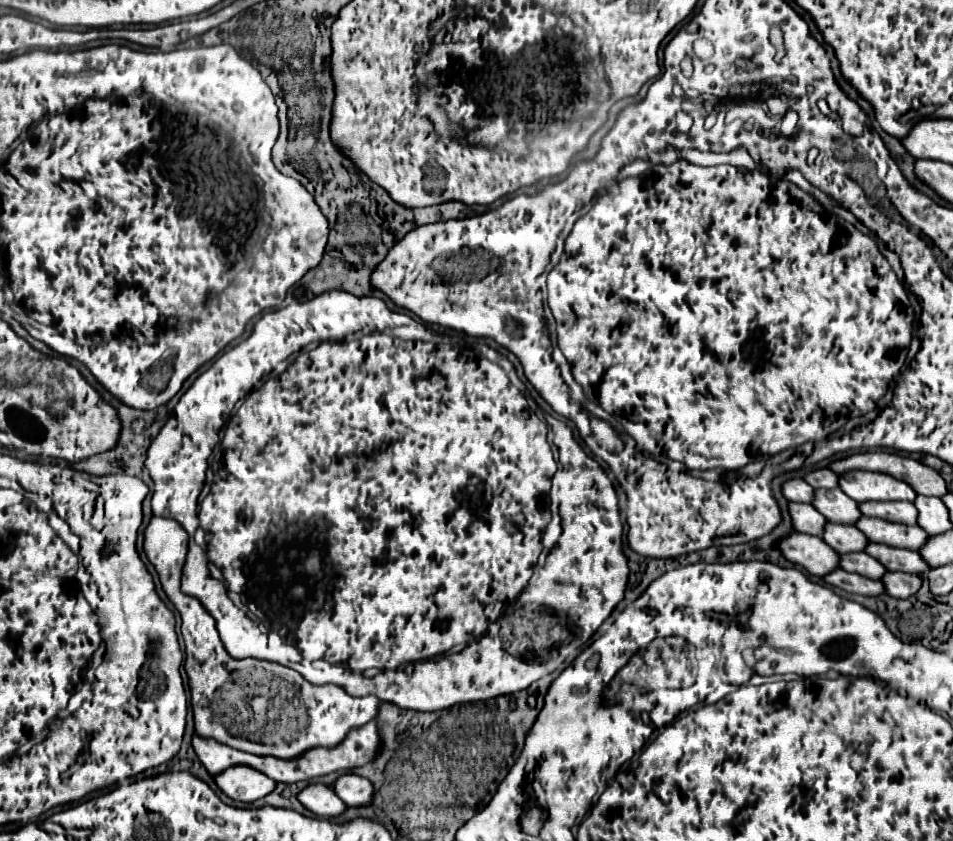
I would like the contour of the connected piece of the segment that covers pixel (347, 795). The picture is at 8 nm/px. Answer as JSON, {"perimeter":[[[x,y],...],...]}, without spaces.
{"perimeter":[[[341,774],[333,784],[333,792],[347,806],[365,806],[373,798],[371,782],[359,774]]]}

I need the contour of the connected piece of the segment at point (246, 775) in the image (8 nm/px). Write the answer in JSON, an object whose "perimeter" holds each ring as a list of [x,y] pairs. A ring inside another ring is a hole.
{"perimeter":[[[231,766],[215,776],[215,784],[237,802],[255,802],[273,792],[275,782],[251,766]]]}

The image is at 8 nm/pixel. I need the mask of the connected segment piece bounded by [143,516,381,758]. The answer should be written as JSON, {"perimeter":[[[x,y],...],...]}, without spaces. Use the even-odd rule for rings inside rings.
{"perimeter":[[[153,516],[145,528],[143,550],[157,570],[167,598],[179,610],[183,620],[181,634],[187,656],[185,672],[191,688],[195,732],[199,736],[215,738],[235,746],[235,750],[259,756],[297,758],[303,750],[315,746],[337,746],[347,736],[347,730],[363,726],[375,718],[375,710],[381,704],[377,698],[353,698],[335,684],[313,686],[301,674],[281,664],[257,658],[231,658],[217,634],[211,614],[197,598],[179,590],[187,540],[187,532],[175,520]]]}

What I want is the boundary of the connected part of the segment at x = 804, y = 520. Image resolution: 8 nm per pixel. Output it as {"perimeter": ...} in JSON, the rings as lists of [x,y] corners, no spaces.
{"perimeter":[[[789,502],[789,514],[791,514],[791,520],[793,520],[793,528],[797,532],[805,532],[805,534],[813,534],[813,536],[823,534],[825,518],[811,504]]]}

